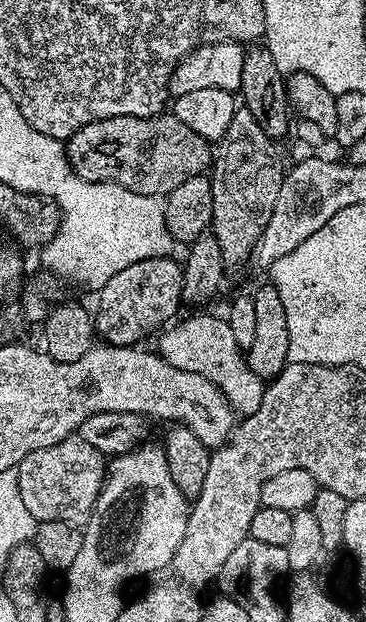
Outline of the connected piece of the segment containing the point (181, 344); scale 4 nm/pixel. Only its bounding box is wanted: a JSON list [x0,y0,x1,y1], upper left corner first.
[157,313,264,418]

